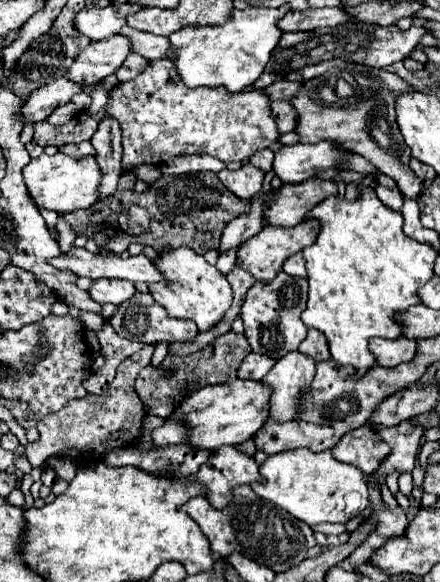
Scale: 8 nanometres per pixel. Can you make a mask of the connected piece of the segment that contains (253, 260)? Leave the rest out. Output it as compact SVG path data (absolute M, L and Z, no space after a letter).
M307 218L307 220L301 220L301 224L293 226L293 228L273 228L273 226L265 226L257 236L249 238L239 254L237 254L237 264L241 264L247 272L251 272L255 276L255 280L271 280L283 266L283 262L301 252L305 246L313 244L317 234L319 234L319 220L317 218Z

